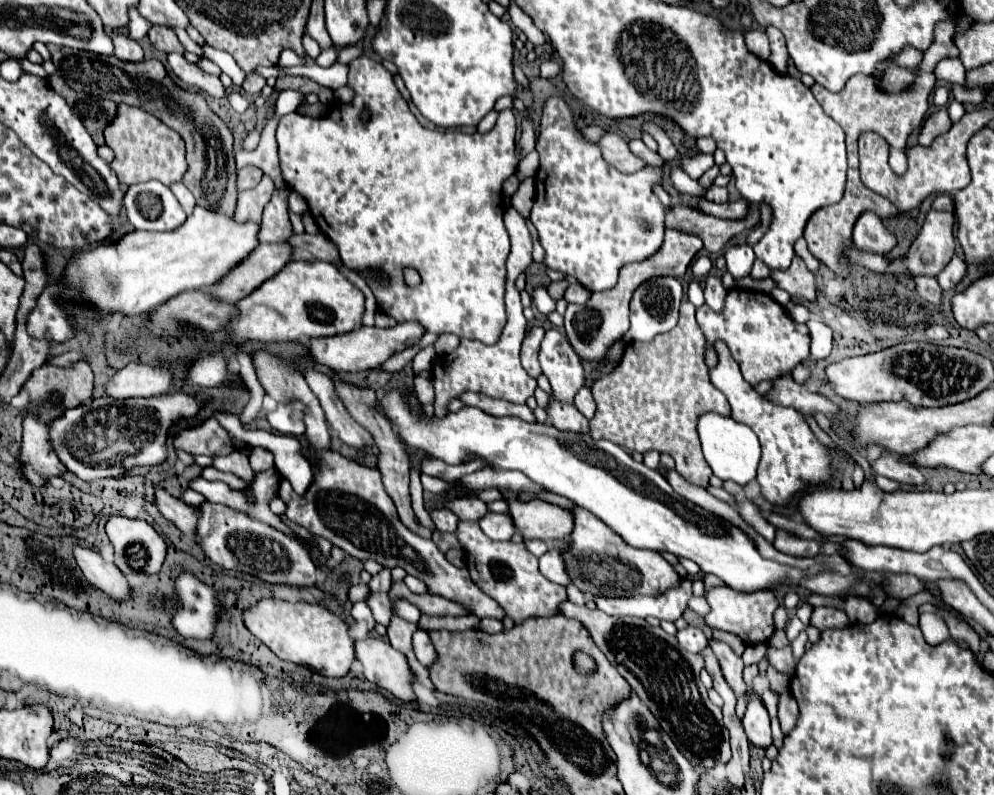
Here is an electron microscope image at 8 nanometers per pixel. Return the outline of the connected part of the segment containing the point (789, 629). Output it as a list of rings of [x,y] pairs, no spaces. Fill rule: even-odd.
[[[792,617],[790,623],[786,625],[786,637],[788,637],[788,641],[794,641],[798,637],[798,633],[804,631],[804,629],[806,629],[806,625],[798,617]]]

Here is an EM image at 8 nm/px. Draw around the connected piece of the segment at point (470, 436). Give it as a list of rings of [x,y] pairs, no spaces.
[[[390,391],[380,403],[380,409],[398,425],[400,435],[418,461],[422,457],[434,457],[458,465],[468,459],[468,453],[474,453],[500,469],[522,471],[544,489],[568,497],[578,507],[592,511],[626,543],[692,559],[704,573],[714,573],[738,593],[774,589],[784,585],[784,579],[798,583],[826,569],[824,565],[794,569],[764,559],[758,553],[756,543],[740,527],[674,493],[658,471],[634,461],[630,453],[612,441],[594,441],[590,435],[558,431],[546,423],[526,423],[520,417],[486,415],[476,407],[464,407],[458,413],[448,413],[444,419],[424,419],[410,413],[400,391]]]

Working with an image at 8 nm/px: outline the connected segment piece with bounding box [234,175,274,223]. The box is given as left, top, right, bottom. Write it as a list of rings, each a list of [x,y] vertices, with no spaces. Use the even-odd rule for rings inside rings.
[[[264,175],[262,181],[254,189],[240,191],[234,221],[238,221],[238,223],[246,223],[246,221],[260,223],[262,209],[270,201],[272,191],[274,191],[274,181],[268,175]]]

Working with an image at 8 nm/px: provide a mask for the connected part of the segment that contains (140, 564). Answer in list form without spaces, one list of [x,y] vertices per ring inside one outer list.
[[[112,515],[106,523],[106,533],[116,551],[116,565],[122,573],[132,569],[158,573],[166,557],[166,543],[160,533],[144,519],[128,519]]]

